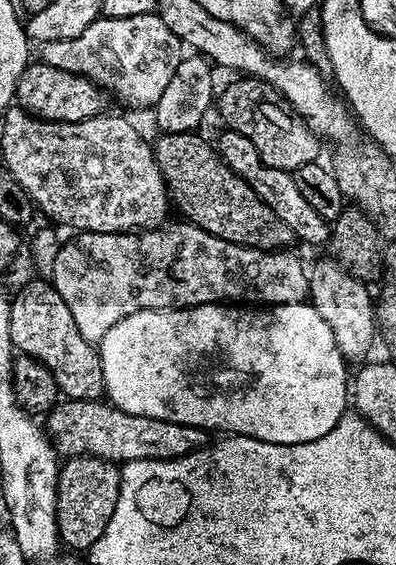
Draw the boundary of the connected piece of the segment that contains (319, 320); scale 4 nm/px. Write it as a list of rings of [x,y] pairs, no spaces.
[[[233,303],[215,305],[191,305],[187,309],[144,309],[135,311],[135,315],[127,315],[127,319],[119,319],[107,335],[99,343],[101,354],[101,379],[103,393],[110,405],[116,409],[127,411],[131,415],[147,415],[151,419],[167,419],[171,423],[187,423],[191,427],[199,427],[206,431],[218,429],[221,435],[254,437],[267,443],[294,445],[295,443],[311,443],[327,431],[331,431],[339,423],[339,419],[347,411],[347,402],[351,397],[351,381],[345,378],[347,360],[336,345],[328,321],[323,319],[317,307],[310,303],[299,305],[270,305],[268,307],[238,307]]]

